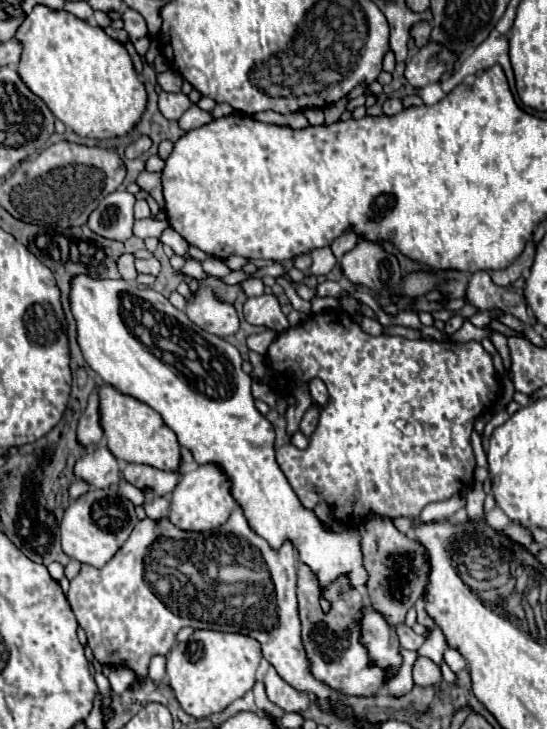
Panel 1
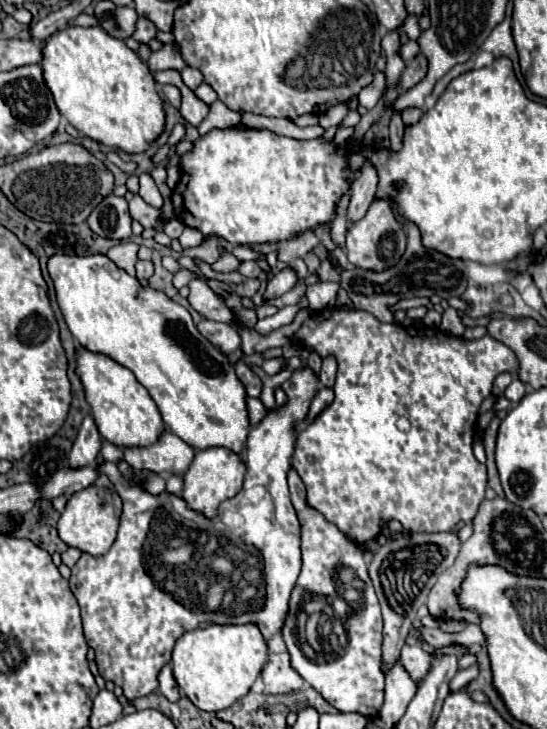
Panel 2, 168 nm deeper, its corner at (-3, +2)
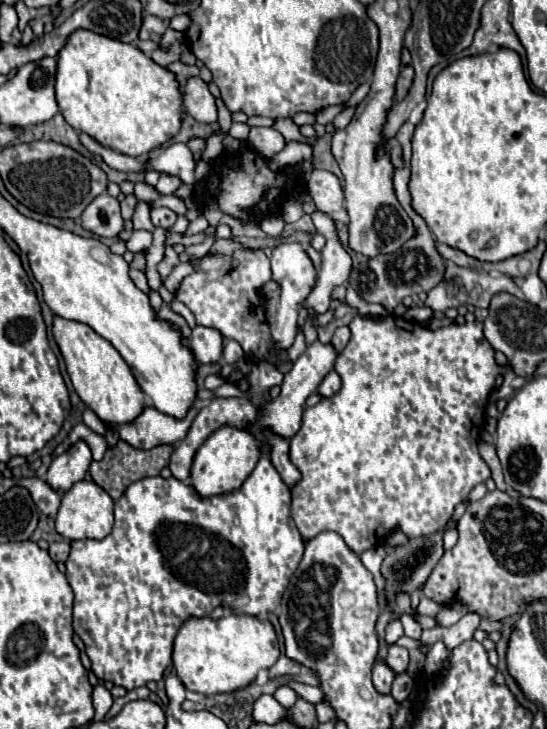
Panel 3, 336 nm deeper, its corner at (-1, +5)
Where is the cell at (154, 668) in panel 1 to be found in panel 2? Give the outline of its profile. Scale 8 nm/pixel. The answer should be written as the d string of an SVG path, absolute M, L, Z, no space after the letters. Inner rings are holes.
M165 665L161 671L159 671L159 691L169 699L169 701L177 701L179 699L179 689L177 689L177 683L173 679L173 673L171 673L171 667Z

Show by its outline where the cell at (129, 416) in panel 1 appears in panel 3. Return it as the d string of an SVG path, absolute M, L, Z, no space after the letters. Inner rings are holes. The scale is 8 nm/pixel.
M53 316L53 338L61 350L61 356L67 366L67 374L73 382L73 388L81 396L81 400L105 422L111 426L119 426L135 420L145 408L145 396L135 382L131 368L121 358L121 354L99 336L91 326L75 320L63 320L61 316Z

